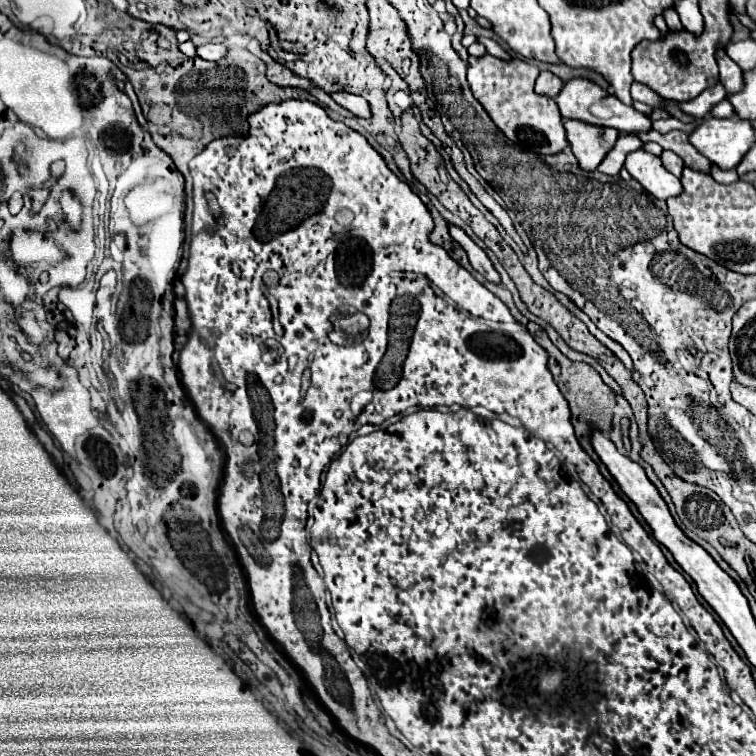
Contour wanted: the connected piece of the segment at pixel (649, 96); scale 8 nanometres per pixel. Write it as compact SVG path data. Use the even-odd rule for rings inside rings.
M633 83L631 85L631 97L635 99L635 101L643 101L643 103L647 103L647 105L651 105L651 107L659 107L665 99L661 99L659 95L655 95L651 89L647 89L643 83Z

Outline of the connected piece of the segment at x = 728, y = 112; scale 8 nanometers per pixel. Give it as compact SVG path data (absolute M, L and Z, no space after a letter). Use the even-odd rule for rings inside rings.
M724 99L712 108L710 114L716 118L729 118L734 116L735 112L733 111L733 106L729 103L729 101Z

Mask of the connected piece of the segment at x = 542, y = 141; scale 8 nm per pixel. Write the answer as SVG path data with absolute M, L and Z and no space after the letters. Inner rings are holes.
M469 57L467 79L473 91L473 97L483 105L493 123L519 147L525 147L539 155L557 155L567 147L563 119L559 115L557 103L551 97L537 95L533 91L539 69L521 59L511 59L509 63L493 57Z

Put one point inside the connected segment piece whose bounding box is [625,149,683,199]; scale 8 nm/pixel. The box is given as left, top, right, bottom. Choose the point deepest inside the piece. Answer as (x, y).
(646, 168)

